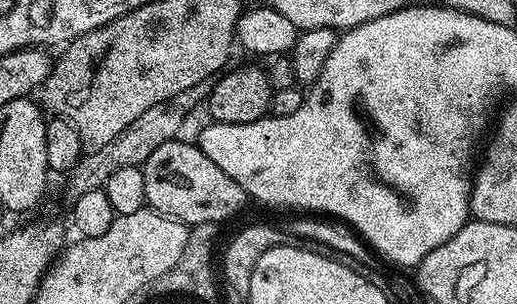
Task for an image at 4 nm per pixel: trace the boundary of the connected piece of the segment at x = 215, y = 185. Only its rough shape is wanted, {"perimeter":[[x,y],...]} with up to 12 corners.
{"perimeter":[[168,139],[140,166],[146,204],[193,227],[247,204],[196,142]]}

